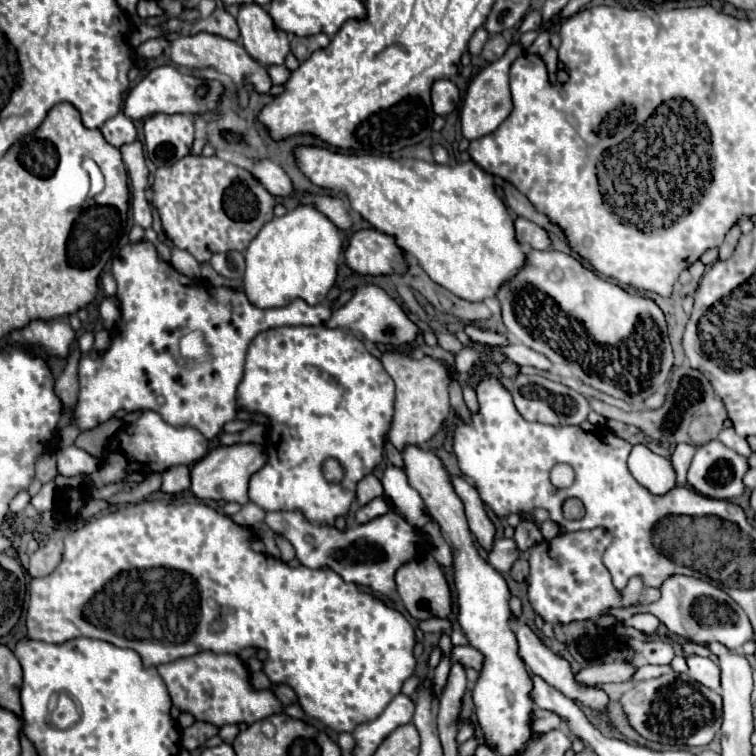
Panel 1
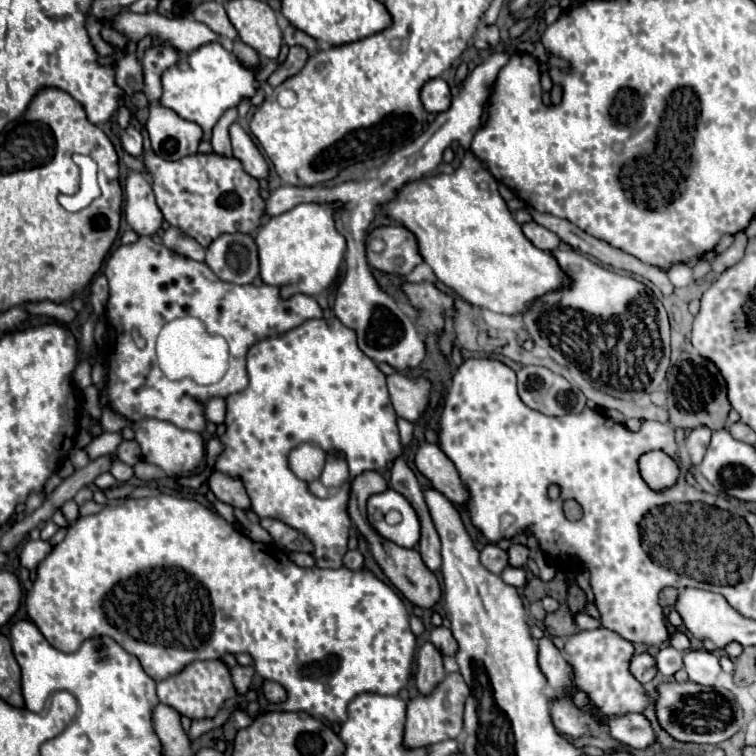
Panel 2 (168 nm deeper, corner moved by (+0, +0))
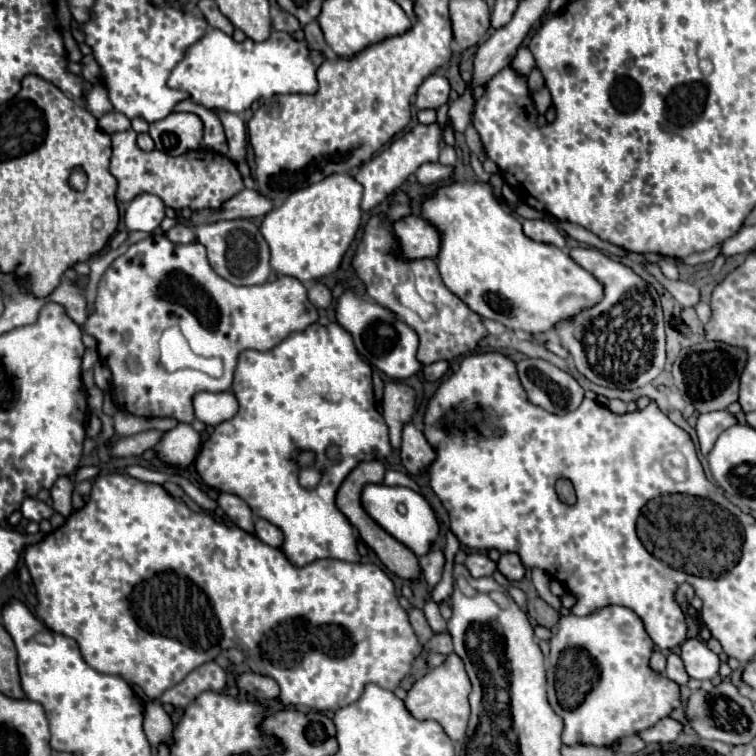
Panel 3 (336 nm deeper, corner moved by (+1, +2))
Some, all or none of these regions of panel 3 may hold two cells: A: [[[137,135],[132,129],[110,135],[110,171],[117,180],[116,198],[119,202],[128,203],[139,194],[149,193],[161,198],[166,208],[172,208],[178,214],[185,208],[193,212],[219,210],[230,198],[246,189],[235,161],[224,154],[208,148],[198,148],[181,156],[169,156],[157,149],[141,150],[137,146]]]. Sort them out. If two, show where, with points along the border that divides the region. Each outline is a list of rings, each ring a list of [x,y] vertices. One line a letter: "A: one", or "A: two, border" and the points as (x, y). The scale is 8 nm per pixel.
A: one

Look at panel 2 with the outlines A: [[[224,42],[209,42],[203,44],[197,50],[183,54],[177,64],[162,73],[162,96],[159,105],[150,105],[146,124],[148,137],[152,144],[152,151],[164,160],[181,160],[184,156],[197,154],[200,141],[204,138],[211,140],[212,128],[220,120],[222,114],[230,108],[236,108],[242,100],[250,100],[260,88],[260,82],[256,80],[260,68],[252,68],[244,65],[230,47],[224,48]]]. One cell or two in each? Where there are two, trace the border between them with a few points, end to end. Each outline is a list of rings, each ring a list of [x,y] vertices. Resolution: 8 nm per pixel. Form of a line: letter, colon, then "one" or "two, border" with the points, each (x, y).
A: two, border (159, 105), (169, 107), (185, 119), (194, 121), (199, 126), (203, 137)

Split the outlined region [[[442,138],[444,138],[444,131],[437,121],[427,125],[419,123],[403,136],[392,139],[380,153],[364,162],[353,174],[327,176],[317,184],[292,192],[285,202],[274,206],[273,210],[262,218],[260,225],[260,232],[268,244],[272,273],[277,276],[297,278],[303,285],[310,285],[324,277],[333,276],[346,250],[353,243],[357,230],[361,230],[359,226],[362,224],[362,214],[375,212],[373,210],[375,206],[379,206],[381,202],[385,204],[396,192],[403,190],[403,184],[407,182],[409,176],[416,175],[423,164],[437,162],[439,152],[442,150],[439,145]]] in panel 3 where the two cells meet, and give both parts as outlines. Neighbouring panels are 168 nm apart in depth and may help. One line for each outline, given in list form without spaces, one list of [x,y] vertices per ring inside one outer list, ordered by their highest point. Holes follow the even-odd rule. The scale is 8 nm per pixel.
[[[436,122],[433,124],[417,124],[414,128],[407,131],[403,136],[392,139],[380,153],[374,155],[374,158],[364,162],[356,172],[353,172],[353,177],[356,182],[363,187],[361,211],[362,213],[373,213],[375,206],[385,204],[386,201],[393,197],[396,192],[403,190],[403,184],[407,182],[409,176],[416,175],[417,170],[423,164],[437,162],[439,152],[442,150],[441,139],[444,138],[444,131]]]
[[[332,174],[317,184],[292,192],[285,202],[274,206],[260,225],[268,244],[272,273],[297,278],[303,285],[333,276],[357,230],[361,230],[362,194],[363,187],[353,174]]]

